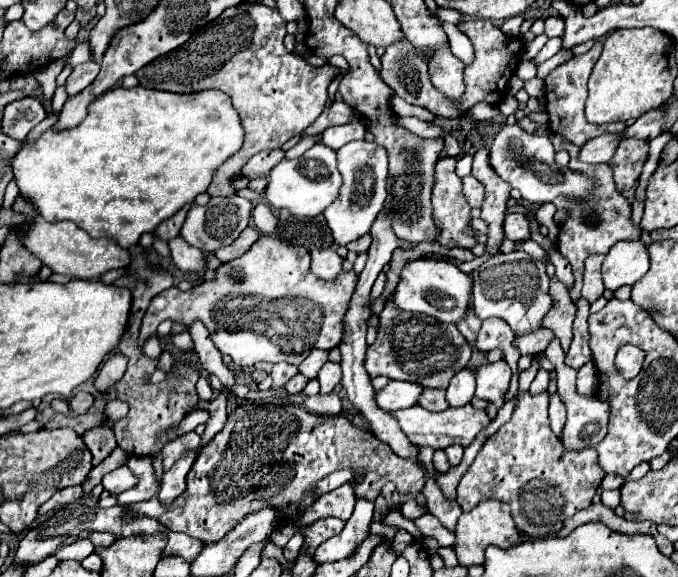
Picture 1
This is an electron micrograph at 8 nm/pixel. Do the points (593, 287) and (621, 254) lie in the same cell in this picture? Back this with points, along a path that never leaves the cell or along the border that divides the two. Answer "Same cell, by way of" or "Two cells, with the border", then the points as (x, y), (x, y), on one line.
Two cells, with the border (605, 254), (605, 259), (603, 265), (601, 266), (601, 274), (603, 277), (605, 288)

